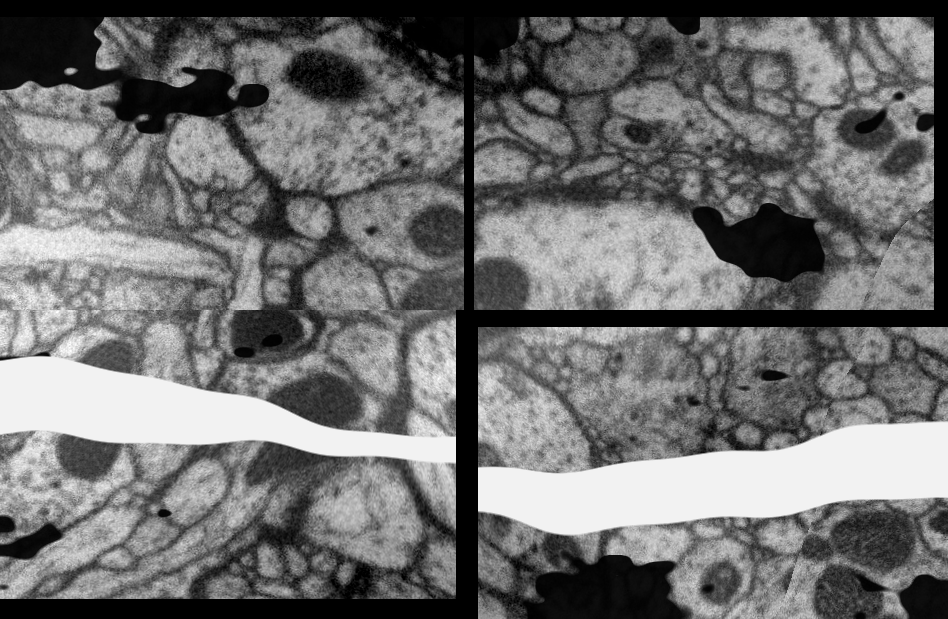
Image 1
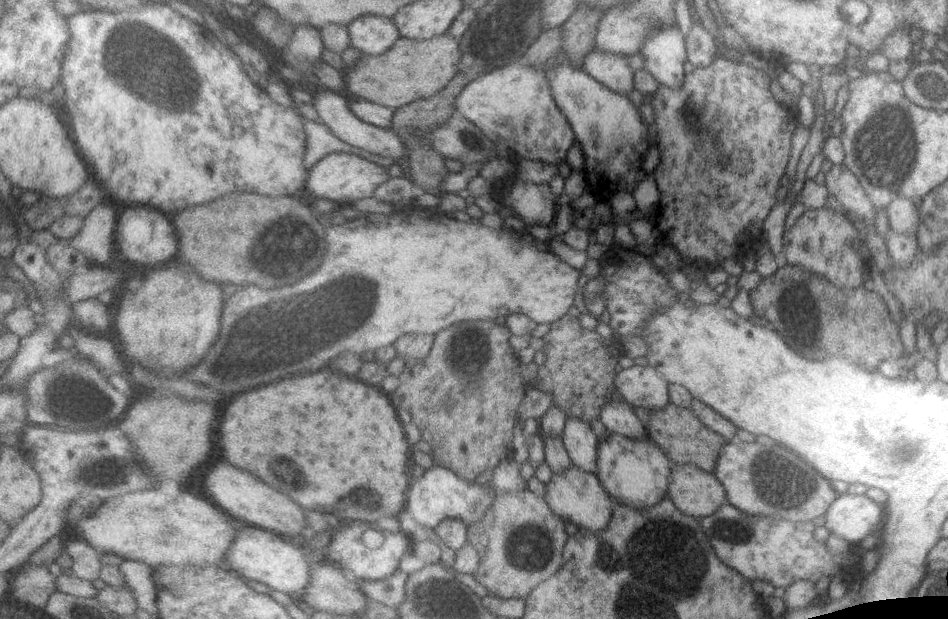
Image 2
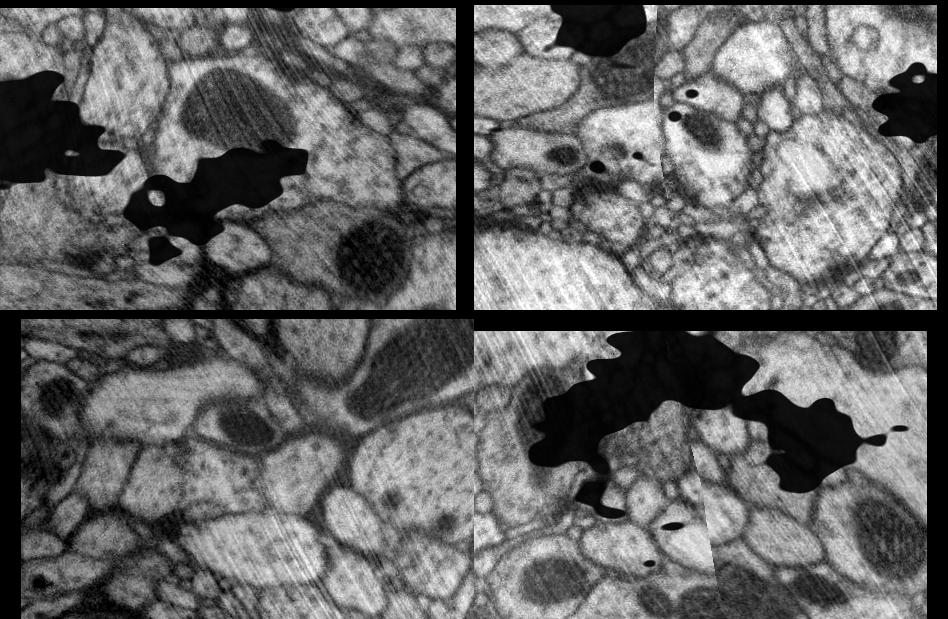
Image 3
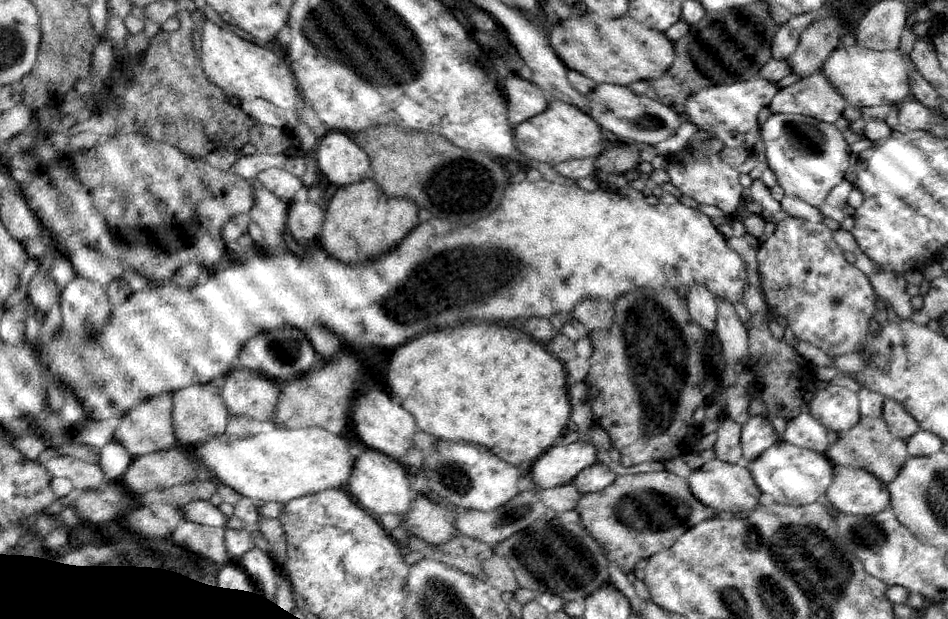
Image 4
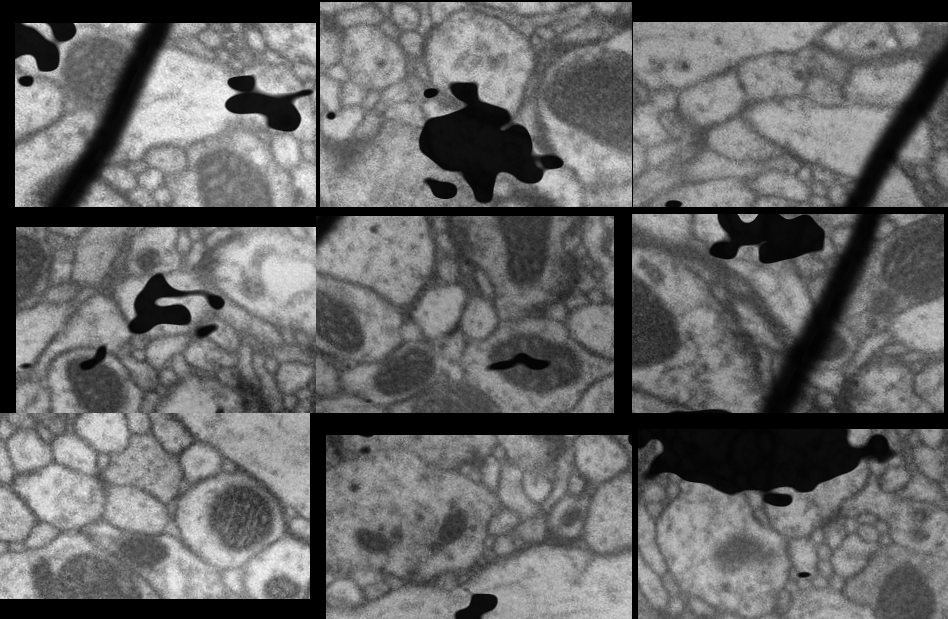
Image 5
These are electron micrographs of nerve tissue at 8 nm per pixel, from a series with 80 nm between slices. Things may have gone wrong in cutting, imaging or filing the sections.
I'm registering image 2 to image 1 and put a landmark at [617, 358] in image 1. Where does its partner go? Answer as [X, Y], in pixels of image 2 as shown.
[440, 345]

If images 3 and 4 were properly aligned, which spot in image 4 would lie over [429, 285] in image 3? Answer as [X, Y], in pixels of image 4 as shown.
[522, 220]

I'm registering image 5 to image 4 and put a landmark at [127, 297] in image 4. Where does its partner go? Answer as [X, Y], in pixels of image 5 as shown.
[388, 595]

